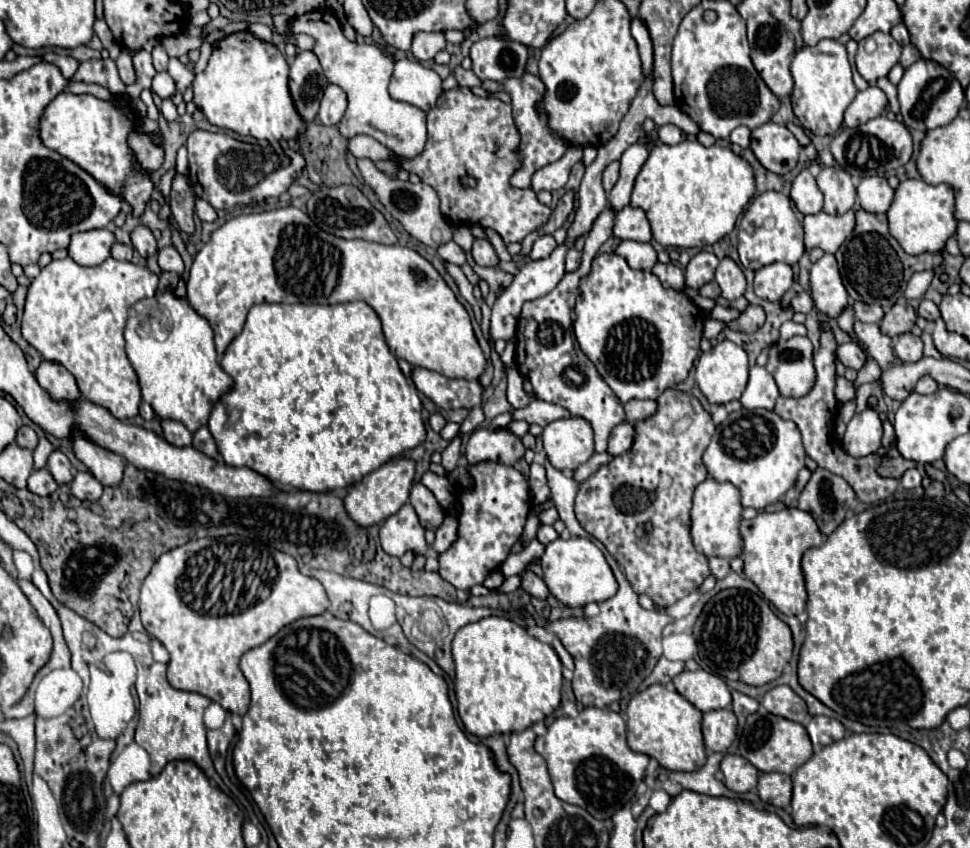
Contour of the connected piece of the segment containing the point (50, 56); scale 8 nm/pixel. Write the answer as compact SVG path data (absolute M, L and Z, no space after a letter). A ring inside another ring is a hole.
M50 50L44 52L42 58L44 58L44 62L52 62L52 64L56 64L56 66L60 68L62 76L68 78L68 80L74 76L74 72L76 72L78 66L80 66L80 62L78 62L76 58L72 58L72 56L60 56L60 54L54 54L54 52L50 52Z

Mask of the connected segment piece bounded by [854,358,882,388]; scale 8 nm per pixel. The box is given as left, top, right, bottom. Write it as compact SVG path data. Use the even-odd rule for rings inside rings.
M868 358L868 362L864 364L864 368L858 372L858 380L854 382L854 386L858 388L858 386L864 384L864 382L876 382L876 380L880 380L880 376L882 376L880 366L876 364L876 360Z

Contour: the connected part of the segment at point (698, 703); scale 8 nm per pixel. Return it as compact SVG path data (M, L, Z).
M684 670L672 682L674 682L676 692L682 694L700 712L720 710L720 708L730 706L730 702L732 702L726 682L710 672Z

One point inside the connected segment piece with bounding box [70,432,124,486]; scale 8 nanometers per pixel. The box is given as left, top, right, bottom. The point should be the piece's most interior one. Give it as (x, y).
(106, 466)

